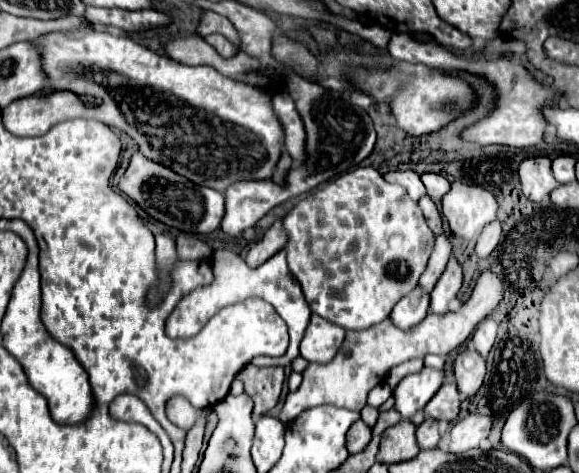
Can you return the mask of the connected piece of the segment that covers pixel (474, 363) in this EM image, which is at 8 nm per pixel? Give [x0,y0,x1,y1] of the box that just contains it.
[455,348,485,398]

